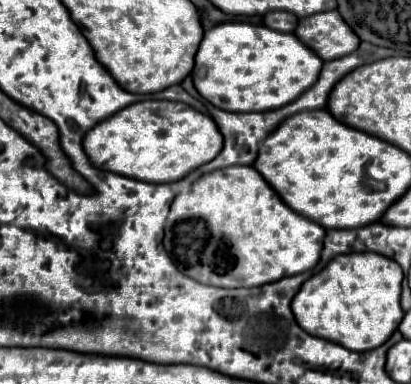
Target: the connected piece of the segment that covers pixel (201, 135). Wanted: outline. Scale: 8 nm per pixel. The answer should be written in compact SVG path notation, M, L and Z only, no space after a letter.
M149 99L149 101L133 103L123 111L117 111L113 117L97 123L91 131L87 131L83 139L83 149L89 155L89 161L99 169L125 175L137 181L147 181L147 183L171 183L183 179L193 169L213 161L223 149L223 135L209 115L195 111L185 103Z

